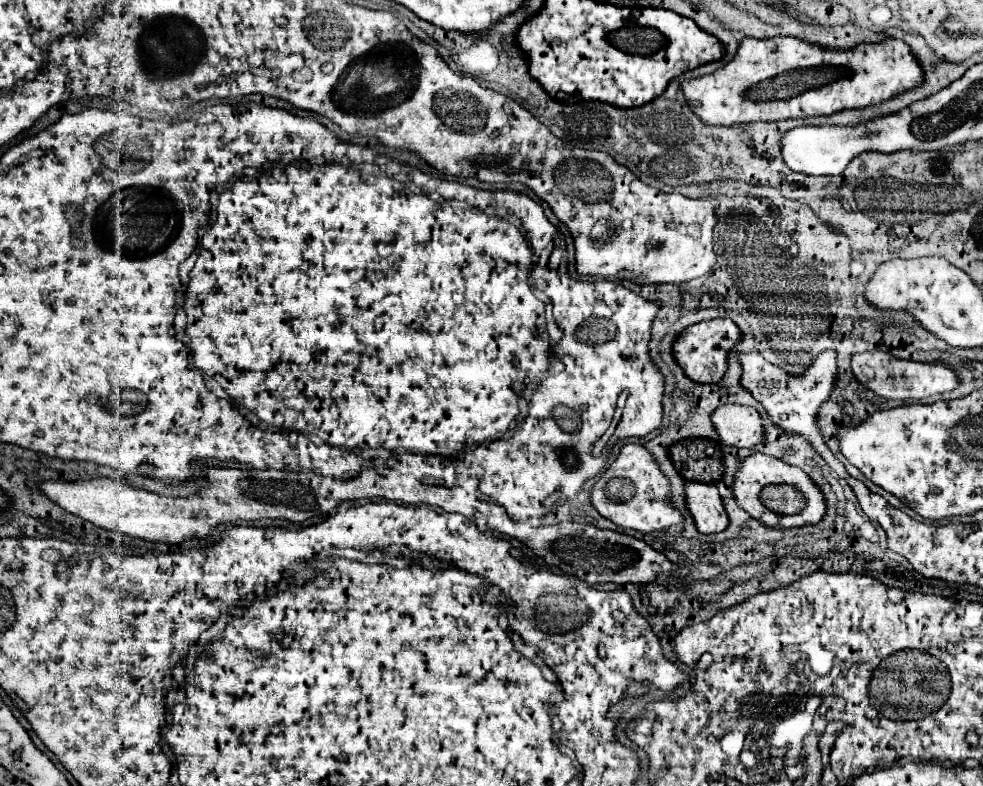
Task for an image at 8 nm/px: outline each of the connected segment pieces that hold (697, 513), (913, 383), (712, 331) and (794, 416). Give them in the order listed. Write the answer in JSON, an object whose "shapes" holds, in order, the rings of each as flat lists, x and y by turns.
{"shapes":[[[686,482,686,508,700,534,716,534,728,526,728,516,714,484]],[[882,350,856,354,850,362,850,368,854,378,862,386,870,388,874,394,888,400,922,400,940,392,954,390,958,386,956,374,946,364,924,364,924,362,900,360,894,358,890,352,882,352]],[[714,318,692,324,682,330,682,334,672,342,672,356,684,374,694,382,720,382,726,372,726,354,740,340,740,330,730,318]],[[826,350,822,352,812,366,800,374,800,376,790,376,786,374,782,368,770,364,768,360,762,358,762,354,758,352,738,352,738,360,742,364,742,378,740,384,764,406,764,410,768,412,770,420,784,432,784,434,798,434,804,436,804,440,808,440,812,444,812,448,830,464,832,470,836,470,844,480,850,480,850,474,846,472,844,464,840,460,836,460,836,456,828,450,828,446,822,440,822,434,816,426,816,414,818,408,822,406,822,402,830,396,832,388,834,388,834,378,838,374,838,366,836,366,836,352,834,350]]]}

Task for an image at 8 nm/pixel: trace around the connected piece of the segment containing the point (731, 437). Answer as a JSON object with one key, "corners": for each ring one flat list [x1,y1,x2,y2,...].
{"corners":[[722,404,712,414,712,426,716,428,720,442,736,448,754,448,764,440,762,418,750,406]]}

